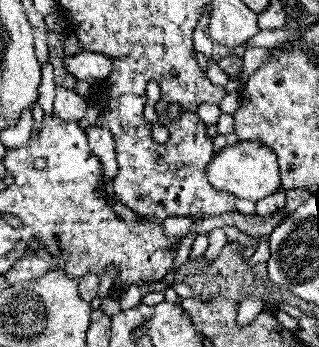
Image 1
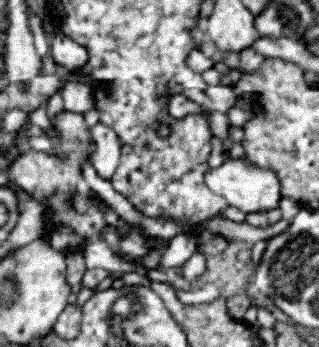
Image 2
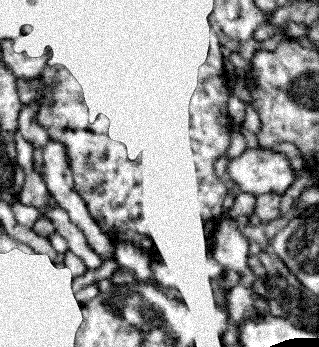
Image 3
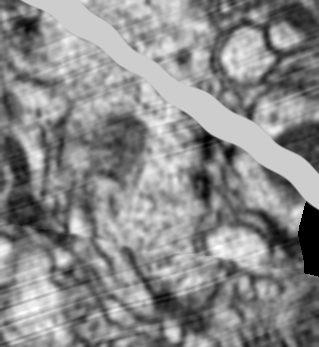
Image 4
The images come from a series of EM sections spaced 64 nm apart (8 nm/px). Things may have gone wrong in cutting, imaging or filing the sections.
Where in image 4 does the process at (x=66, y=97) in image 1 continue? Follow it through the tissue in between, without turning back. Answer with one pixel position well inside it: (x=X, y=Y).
(x=57, y=187)

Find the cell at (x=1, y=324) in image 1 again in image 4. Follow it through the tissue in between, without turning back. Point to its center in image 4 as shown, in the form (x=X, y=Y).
(x=37, y=309)

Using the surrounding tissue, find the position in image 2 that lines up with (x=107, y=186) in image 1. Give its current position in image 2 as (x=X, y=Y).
(x=106, y=173)

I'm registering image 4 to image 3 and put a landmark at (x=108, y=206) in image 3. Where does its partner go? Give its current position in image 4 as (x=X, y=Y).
(x=155, y=259)

